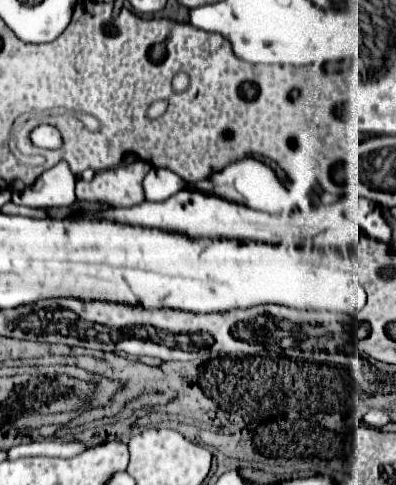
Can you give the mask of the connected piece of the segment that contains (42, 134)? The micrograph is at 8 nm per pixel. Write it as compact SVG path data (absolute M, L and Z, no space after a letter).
M51 125L35 128L30 134L30 139L34 145L41 148L59 149L62 146L60 132Z

